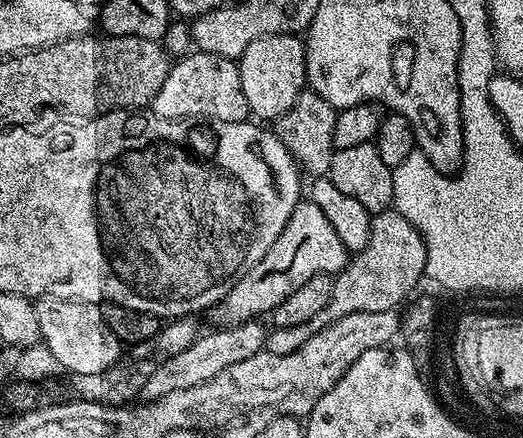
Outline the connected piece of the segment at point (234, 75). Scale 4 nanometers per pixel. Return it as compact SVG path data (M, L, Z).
M193 52L169 65L166 80L162 88L158 88L158 96L151 103L150 110L163 118L247 122L250 111L245 100L240 67L233 59Z

